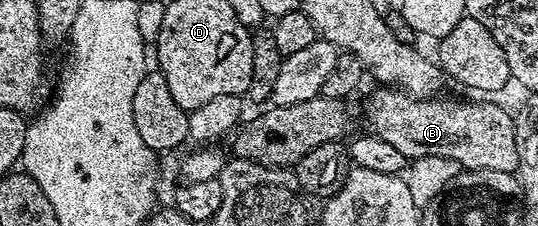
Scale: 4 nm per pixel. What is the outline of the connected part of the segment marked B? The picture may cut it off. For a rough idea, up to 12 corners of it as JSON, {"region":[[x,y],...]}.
{"region":[[378,88],[369,133],[407,160],[515,173],[511,111]]}

